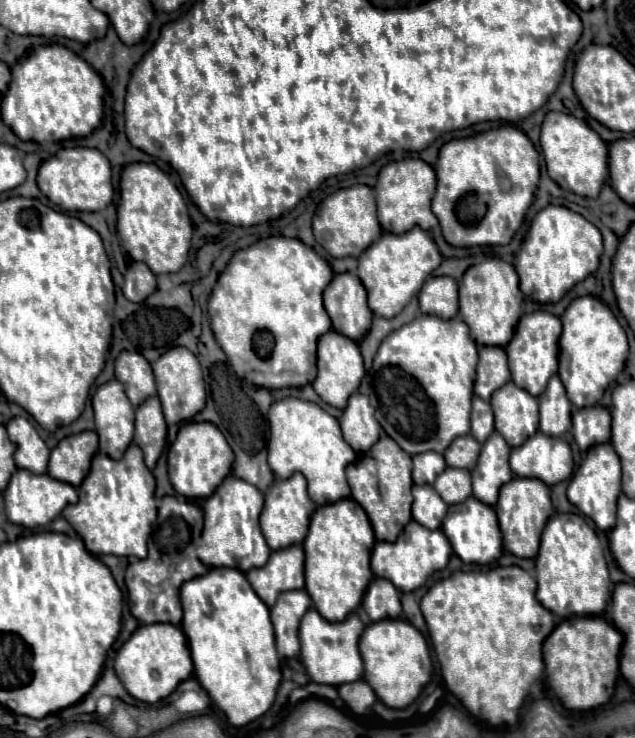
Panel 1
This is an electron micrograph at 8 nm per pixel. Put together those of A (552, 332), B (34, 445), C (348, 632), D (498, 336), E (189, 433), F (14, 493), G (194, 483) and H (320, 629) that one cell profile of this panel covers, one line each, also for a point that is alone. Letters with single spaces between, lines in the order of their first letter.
A
B
C H
D
E G
F

